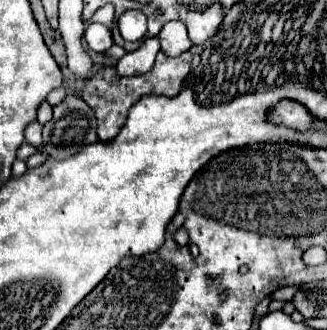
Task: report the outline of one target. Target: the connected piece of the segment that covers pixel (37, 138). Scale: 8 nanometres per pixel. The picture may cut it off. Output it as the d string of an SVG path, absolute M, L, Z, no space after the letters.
M38 122L28 124L28 128L26 128L26 142L32 142L36 148L42 144L42 126Z

